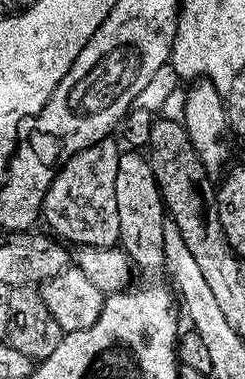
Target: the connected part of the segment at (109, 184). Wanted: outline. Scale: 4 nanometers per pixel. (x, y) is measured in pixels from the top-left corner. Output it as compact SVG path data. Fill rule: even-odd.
M110 137L75 152L61 164L47 189L43 208L43 219L49 222L48 230L54 236L73 245L96 247L111 247L120 240L121 206L115 201L115 173L119 173L121 154L118 140Z

